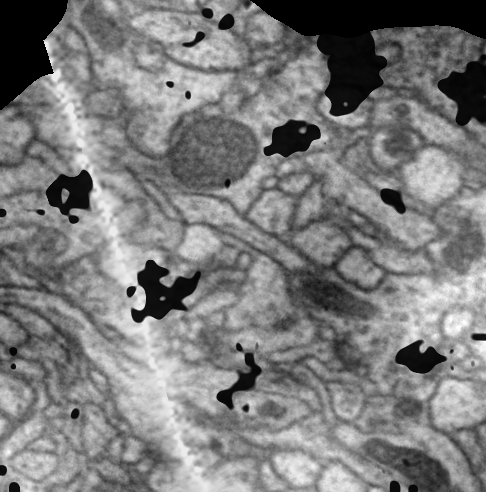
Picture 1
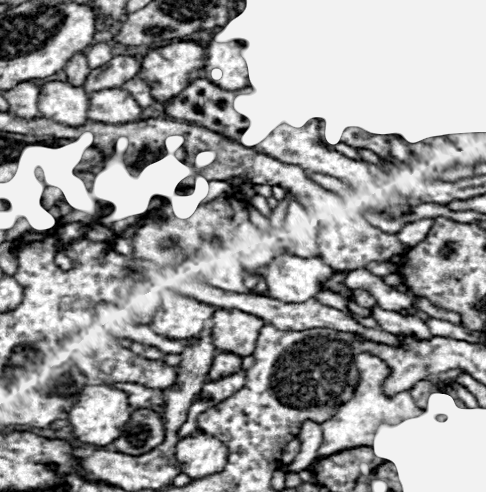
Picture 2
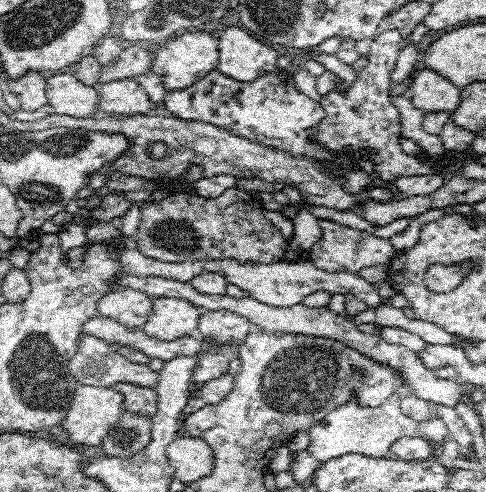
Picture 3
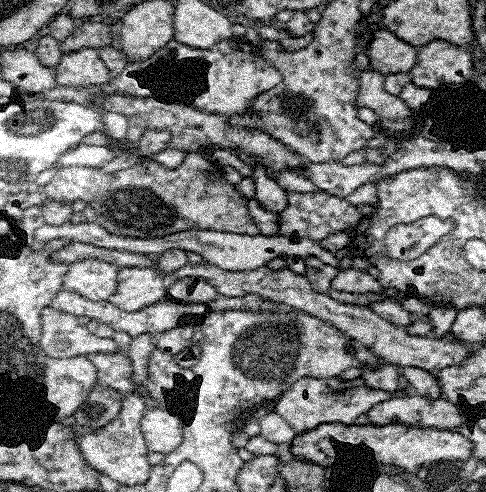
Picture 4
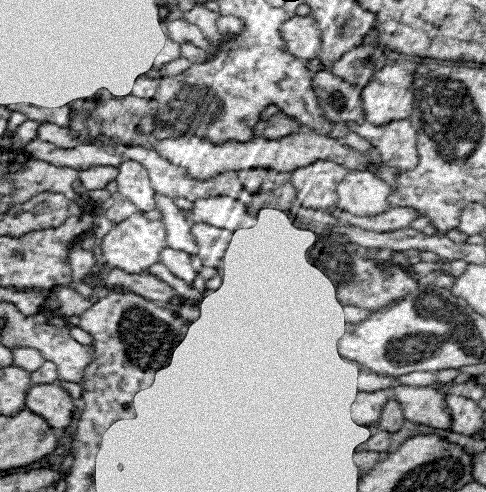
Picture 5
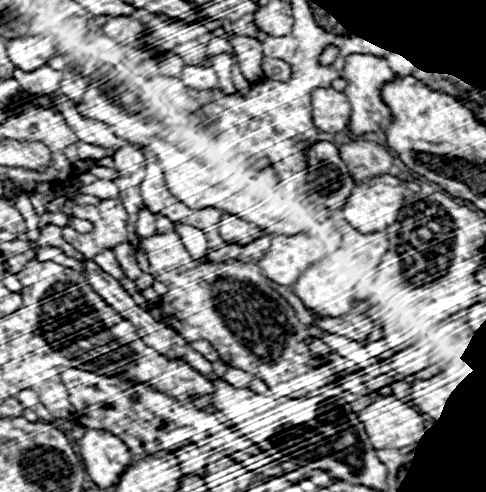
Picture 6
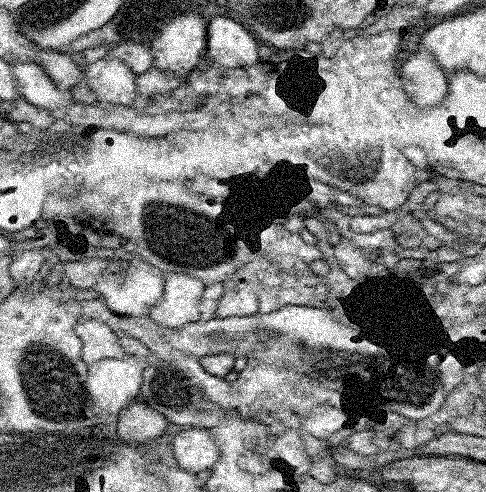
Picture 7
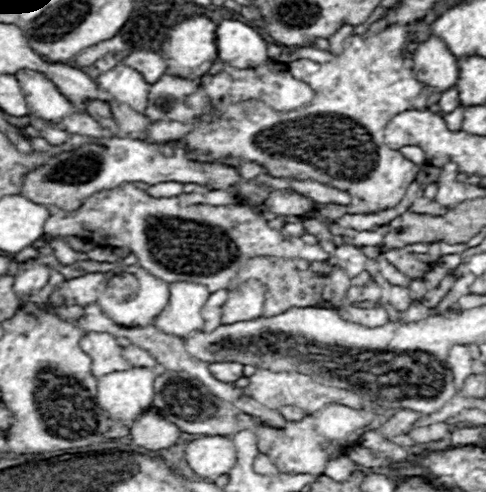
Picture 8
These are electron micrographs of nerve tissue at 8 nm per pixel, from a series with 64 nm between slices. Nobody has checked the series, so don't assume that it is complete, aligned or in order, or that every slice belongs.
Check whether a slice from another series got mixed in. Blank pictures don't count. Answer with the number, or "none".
none

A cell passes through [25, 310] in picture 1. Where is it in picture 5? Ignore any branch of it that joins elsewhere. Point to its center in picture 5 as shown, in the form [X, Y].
[138, 344]

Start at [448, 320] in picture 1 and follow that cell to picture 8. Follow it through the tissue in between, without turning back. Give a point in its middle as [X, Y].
[30, 281]

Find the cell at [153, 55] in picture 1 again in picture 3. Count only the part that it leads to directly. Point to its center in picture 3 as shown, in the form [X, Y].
[408, 449]

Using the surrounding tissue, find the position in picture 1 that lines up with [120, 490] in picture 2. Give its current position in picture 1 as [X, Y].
[432, 101]

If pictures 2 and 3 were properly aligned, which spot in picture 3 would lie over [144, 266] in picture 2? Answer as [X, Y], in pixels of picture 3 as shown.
[153, 259]

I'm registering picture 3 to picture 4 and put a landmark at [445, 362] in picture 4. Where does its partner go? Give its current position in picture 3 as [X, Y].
[476, 399]

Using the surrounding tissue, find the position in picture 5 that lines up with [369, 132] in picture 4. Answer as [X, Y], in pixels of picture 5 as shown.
[77, 322]

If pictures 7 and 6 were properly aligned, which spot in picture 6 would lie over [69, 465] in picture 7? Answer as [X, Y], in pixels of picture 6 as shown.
[448, 157]

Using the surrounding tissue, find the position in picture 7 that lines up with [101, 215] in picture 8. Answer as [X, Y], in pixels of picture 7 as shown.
[101, 199]

